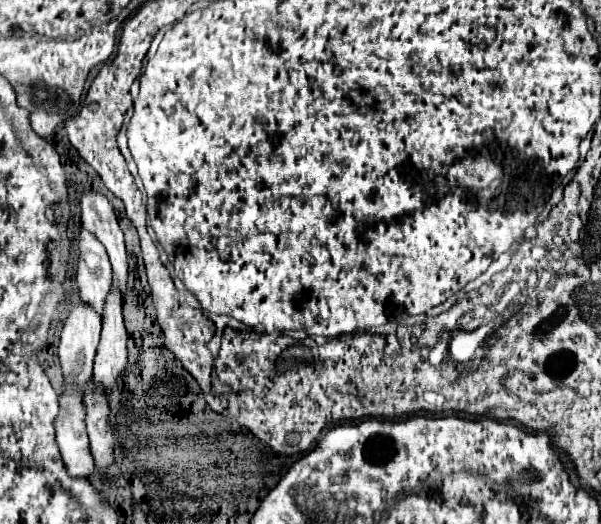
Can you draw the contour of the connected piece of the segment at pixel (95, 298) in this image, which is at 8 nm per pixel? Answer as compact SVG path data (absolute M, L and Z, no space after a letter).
M82 227L78 235L76 285L82 301L92 305L100 315L110 283L112 283L112 269L106 249L88 229Z

